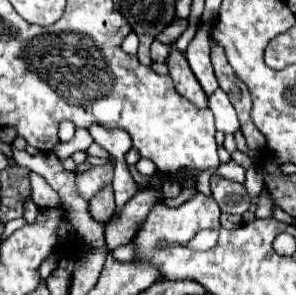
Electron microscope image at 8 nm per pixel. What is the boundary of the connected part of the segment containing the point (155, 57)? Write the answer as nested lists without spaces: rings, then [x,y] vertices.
[[[154,40],[152,48],[150,48],[150,58],[152,58],[152,62],[164,62],[166,56],[168,56],[168,52],[170,52],[170,46]]]

